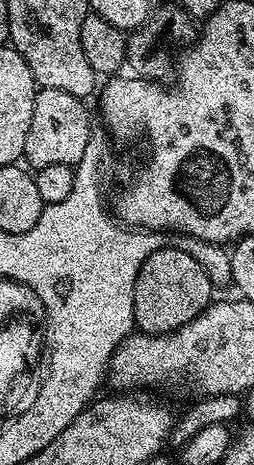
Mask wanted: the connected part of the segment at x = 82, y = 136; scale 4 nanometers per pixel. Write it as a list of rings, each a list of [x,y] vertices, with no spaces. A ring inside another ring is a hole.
[[[38,88],[35,91],[32,102],[32,126],[28,126],[28,138],[24,153],[25,163],[31,169],[37,170],[44,166],[77,166],[80,158],[84,158],[84,150],[90,141],[92,125],[90,125],[90,112],[82,104],[85,104],[83,97],[73,96],[65,90]]]

